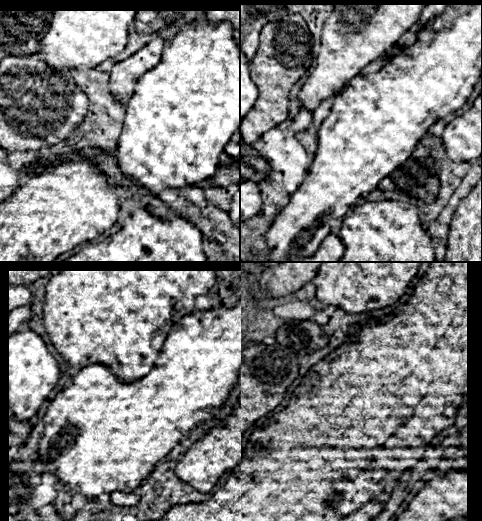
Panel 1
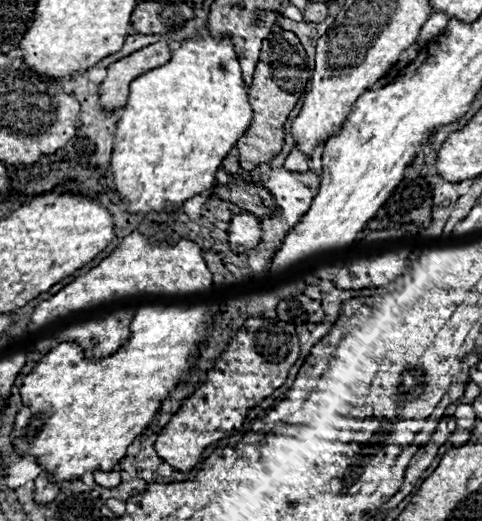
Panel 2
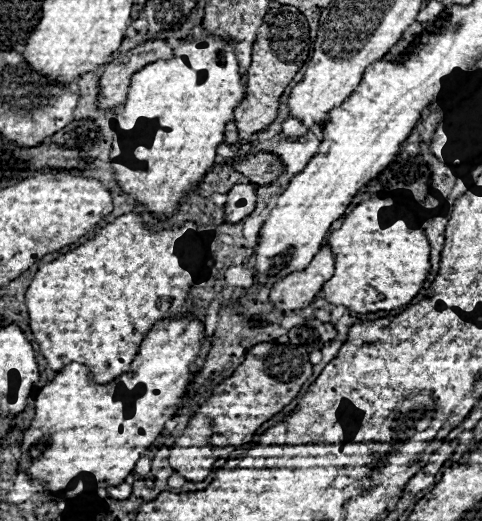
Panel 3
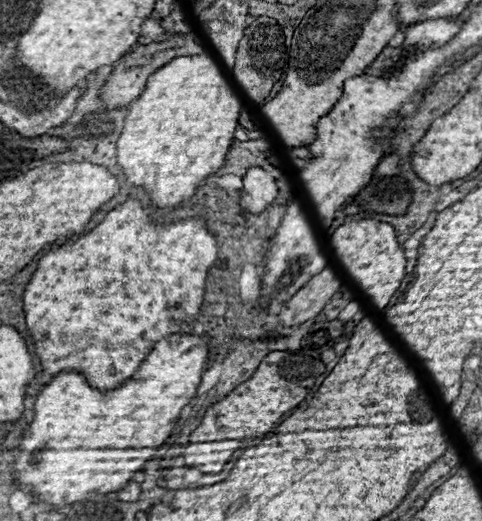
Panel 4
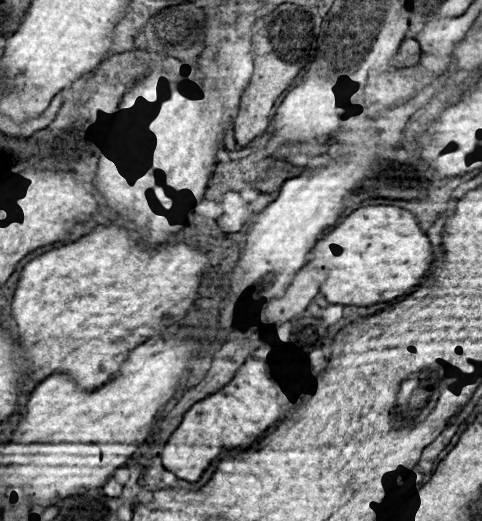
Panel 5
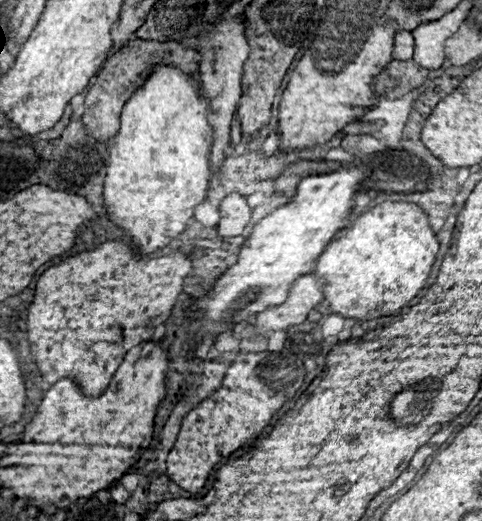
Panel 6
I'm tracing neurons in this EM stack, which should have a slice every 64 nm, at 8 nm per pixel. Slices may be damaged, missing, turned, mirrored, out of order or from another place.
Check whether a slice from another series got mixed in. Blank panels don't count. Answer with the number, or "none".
none

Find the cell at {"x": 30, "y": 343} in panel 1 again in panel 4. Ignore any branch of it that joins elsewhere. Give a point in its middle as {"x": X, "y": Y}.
{"x": 3, "y": 362}

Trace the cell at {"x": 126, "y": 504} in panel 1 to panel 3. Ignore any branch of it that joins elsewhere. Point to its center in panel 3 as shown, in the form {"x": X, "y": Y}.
{"x": 119, "y": 493}

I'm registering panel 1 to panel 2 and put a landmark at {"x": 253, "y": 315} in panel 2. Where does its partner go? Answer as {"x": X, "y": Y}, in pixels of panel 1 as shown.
{"x": 249, "y": 343}

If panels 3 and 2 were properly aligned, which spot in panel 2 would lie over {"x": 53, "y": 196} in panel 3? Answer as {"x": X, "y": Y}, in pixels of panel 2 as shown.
{"x": 51, "y": 227}

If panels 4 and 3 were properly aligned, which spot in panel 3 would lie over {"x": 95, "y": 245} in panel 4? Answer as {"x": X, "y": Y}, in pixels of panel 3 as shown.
{"x": 88, "y": 256}

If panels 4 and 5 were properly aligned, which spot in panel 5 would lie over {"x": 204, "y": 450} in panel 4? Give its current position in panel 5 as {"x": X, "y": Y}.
{"x": 181, "y": 455}

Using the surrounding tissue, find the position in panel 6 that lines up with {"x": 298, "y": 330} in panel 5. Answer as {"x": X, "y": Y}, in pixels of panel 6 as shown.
{"x": 295, "y": 337}

